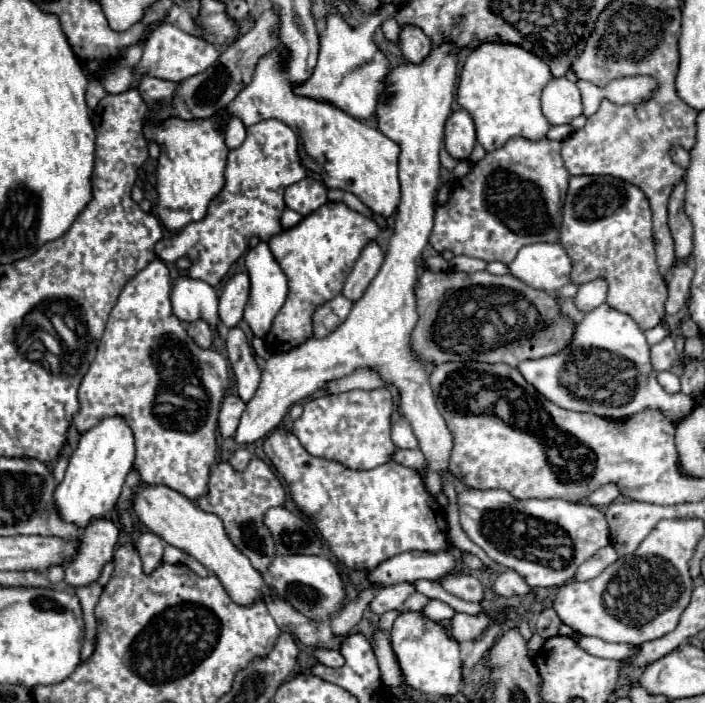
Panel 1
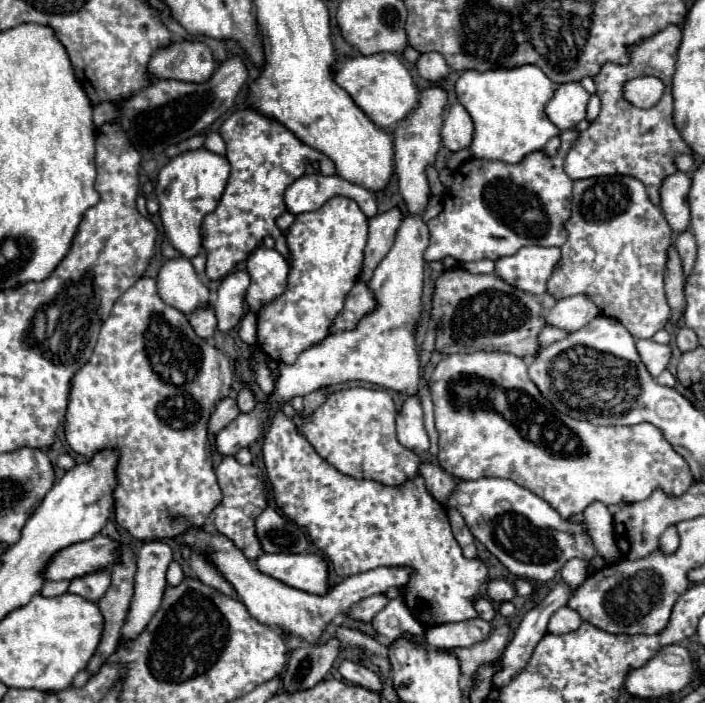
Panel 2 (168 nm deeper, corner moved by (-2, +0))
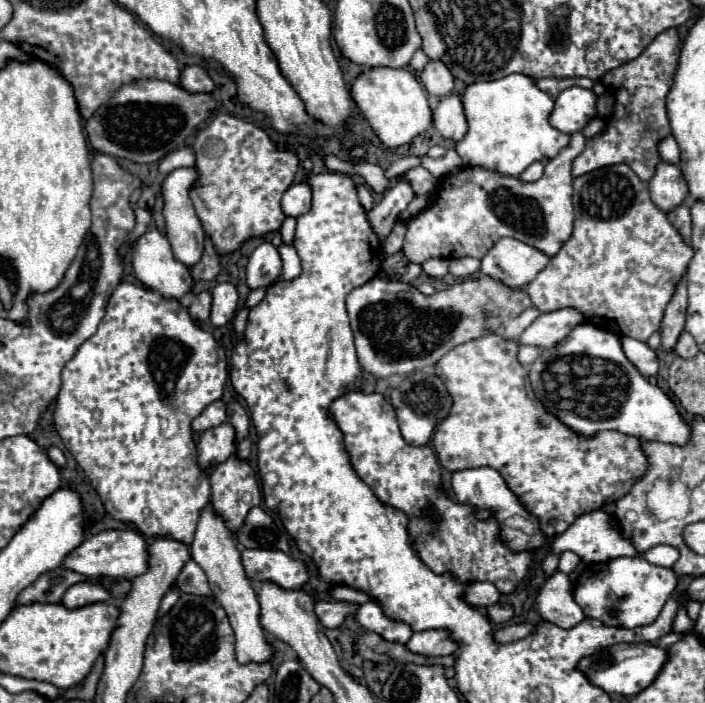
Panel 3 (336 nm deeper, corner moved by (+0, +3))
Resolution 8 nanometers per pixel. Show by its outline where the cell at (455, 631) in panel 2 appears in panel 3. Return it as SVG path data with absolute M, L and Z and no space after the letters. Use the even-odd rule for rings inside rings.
M420 631L410 637L406 643L406 649L410 649L416 655L426 655L426 657L444 657L444 655L454 655L458 651L458 645L450 639L448 631Z

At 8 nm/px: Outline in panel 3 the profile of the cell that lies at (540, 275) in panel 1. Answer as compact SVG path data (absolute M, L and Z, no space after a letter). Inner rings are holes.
M500 239L484 257L480 271L506 283L508 287L526 287L546 265L548 255L542 251L518 241L518 239Z

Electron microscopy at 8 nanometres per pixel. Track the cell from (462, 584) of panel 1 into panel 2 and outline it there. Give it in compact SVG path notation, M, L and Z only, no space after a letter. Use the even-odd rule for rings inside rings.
M476 598L476 612L478 612L478 616L482 618L482 620L492 620L494 618L494 614L496 614L496 610L494 610L494 606L492 606L492 602L490 600L486 600L486 598Z

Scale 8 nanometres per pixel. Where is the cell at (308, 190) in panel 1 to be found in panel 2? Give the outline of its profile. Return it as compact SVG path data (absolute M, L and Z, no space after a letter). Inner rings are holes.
M324 174L302 176L292 186L288 186L288 190L284 192L284 202L288 212L304 214L318 210L326 200L334 196L352 198L368 218L378 214L374 194L362 186L342 180L340 176L324 176Z

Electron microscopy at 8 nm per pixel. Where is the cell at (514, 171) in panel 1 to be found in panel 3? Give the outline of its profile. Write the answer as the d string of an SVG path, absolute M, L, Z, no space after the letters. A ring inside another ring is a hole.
M574 133L570 137L568 147L564 147L552 161L546 163L542 179L534 183L522 183L516 177L504 177L494 171L486 171L482 167L464 167L460 173L446 177L440 185L436 195L432 197L432 203L428 209L420 211L416 217L408 221L408 231L404 239L402 253L410 263L424 263L430 257L476 257L482 259L488 249L502 237L514 237L518 241L524 241L538 251L546 253L548 257L554 257L560 247L570 239L572 235L572 221L574 221L574 207L572 207L572 161L584 151L586 137L582 133Z

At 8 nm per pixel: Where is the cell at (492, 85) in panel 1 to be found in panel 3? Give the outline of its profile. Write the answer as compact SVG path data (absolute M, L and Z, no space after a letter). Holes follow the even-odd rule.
M508 75L498 81L468 85L462 103L468 119L468 133L456 143L456 151L466 165L516 177L534 161L554 159L570 141L568 135L550 125L548 119L554 101L534 85L532 77Z

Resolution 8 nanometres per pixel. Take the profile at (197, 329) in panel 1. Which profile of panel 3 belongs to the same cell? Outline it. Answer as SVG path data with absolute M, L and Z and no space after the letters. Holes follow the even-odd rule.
M202 291L194 297L188 311L194 321L206 321L210 317L210 307L212 307L212 295L208 291Z

